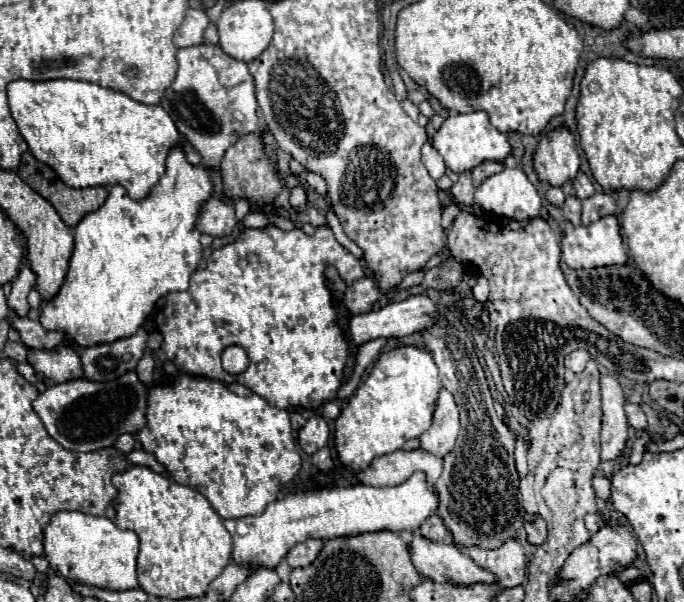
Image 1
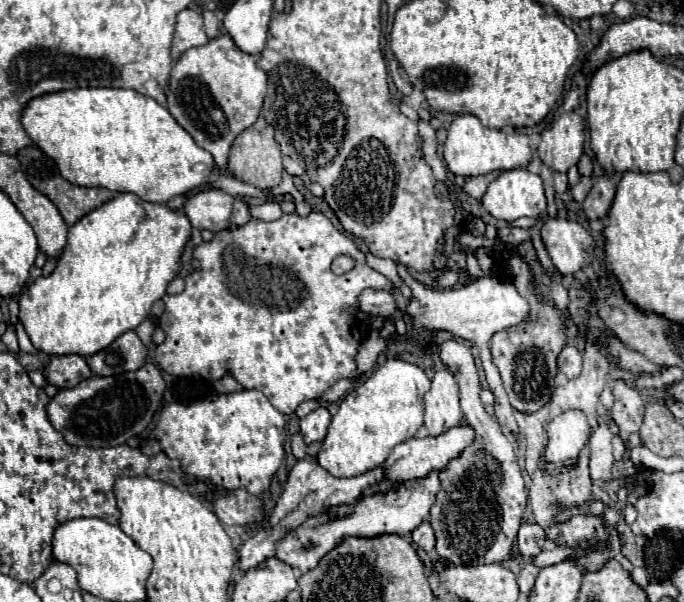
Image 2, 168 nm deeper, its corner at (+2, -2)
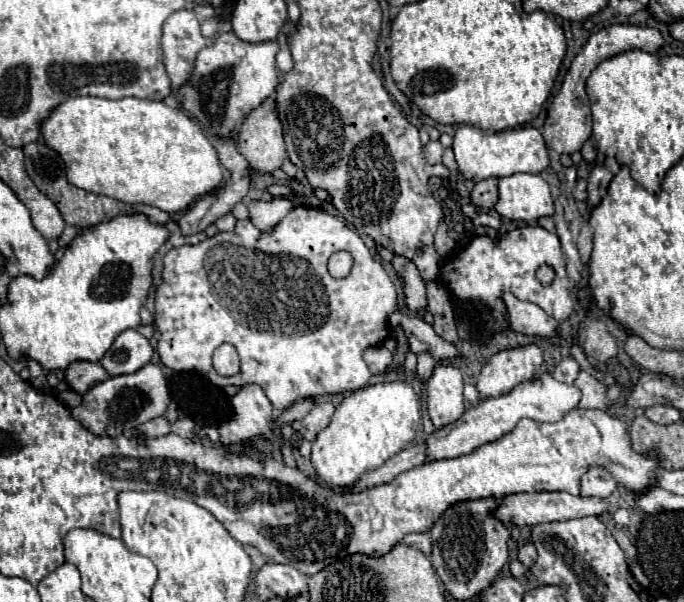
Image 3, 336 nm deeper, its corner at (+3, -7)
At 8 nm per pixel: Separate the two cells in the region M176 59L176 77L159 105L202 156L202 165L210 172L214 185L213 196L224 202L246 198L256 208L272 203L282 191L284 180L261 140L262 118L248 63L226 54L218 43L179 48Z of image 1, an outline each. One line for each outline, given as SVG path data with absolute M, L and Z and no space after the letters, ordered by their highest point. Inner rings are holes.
M218 43L179 48L176 59L176 77L159 105L169 113L188 144L202 156L202 165L210 172L214 185L213 196L224 202L232 201L223 188L220 164L226 150L242 136L262 129L254 77L248 70L248 63L226 54Z
M261 131L246 134L230 146L221 160L220 169L225 194L231 200L249 199L256 208L272 203L283 188L284 180L280 177L279 167L265 152L265 141L261 140Z

